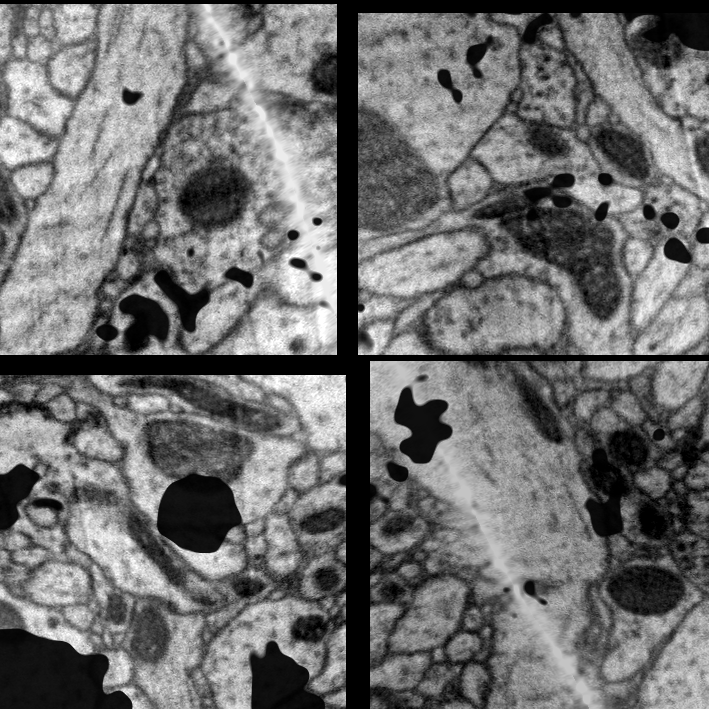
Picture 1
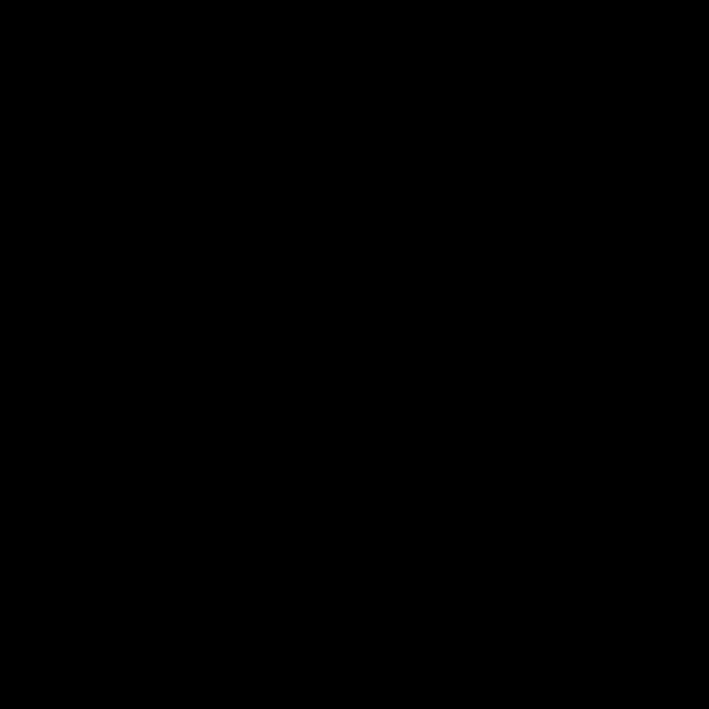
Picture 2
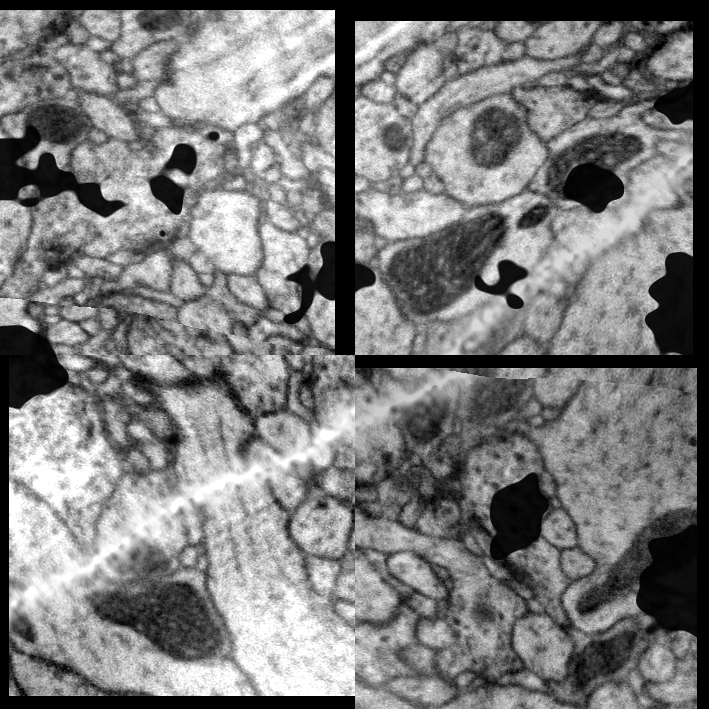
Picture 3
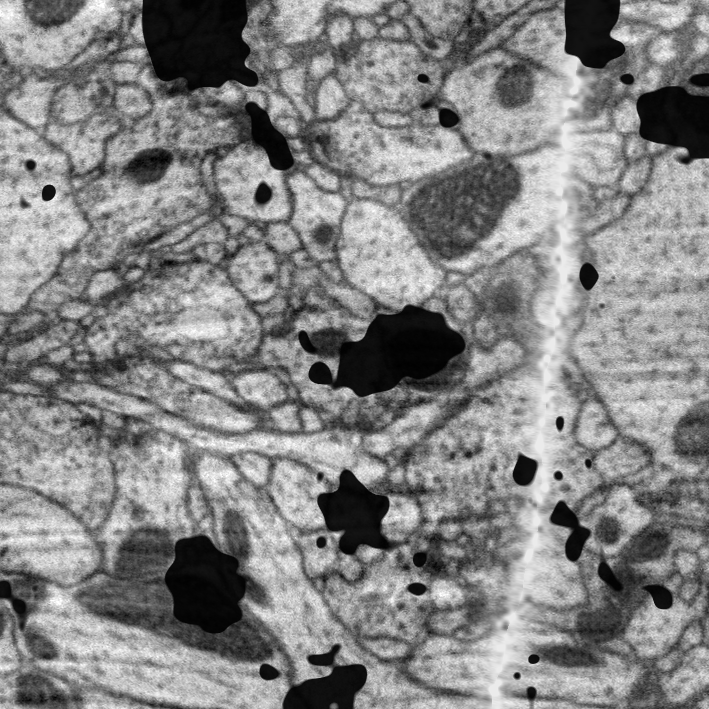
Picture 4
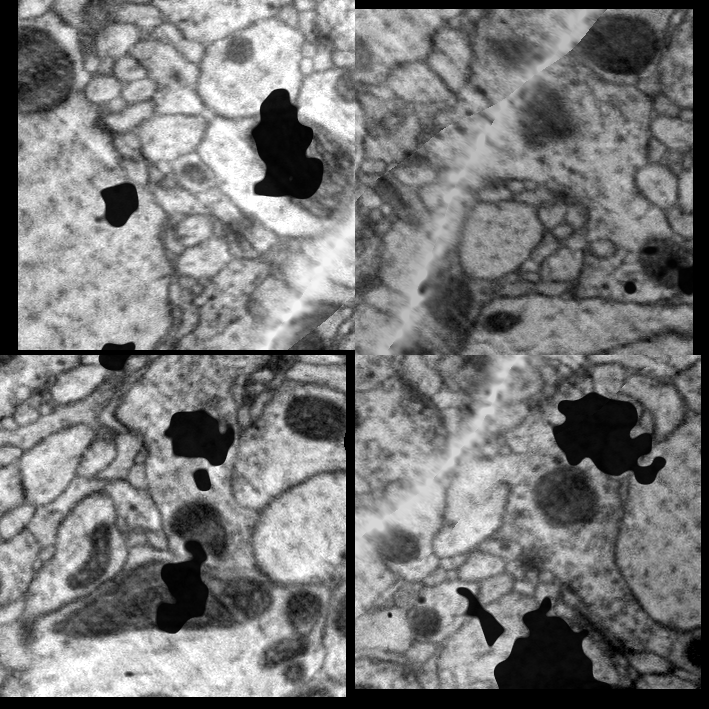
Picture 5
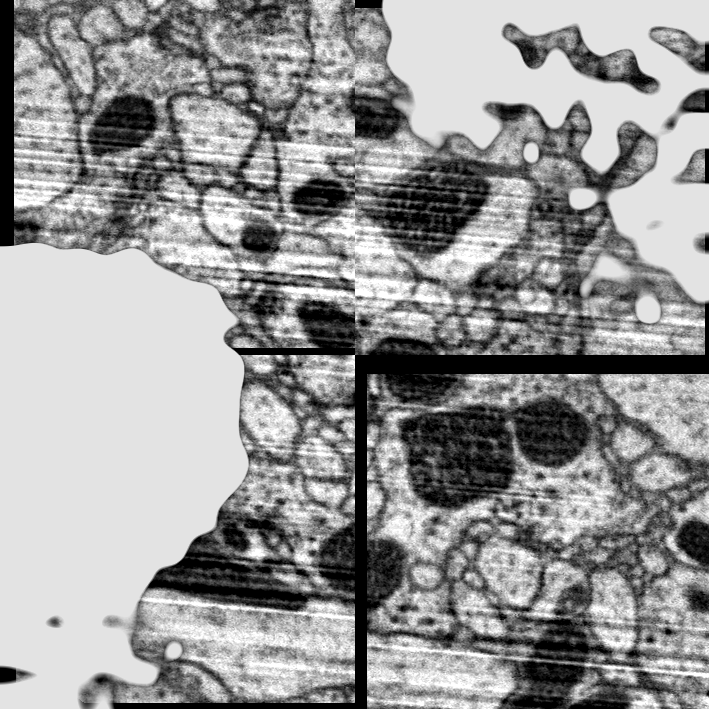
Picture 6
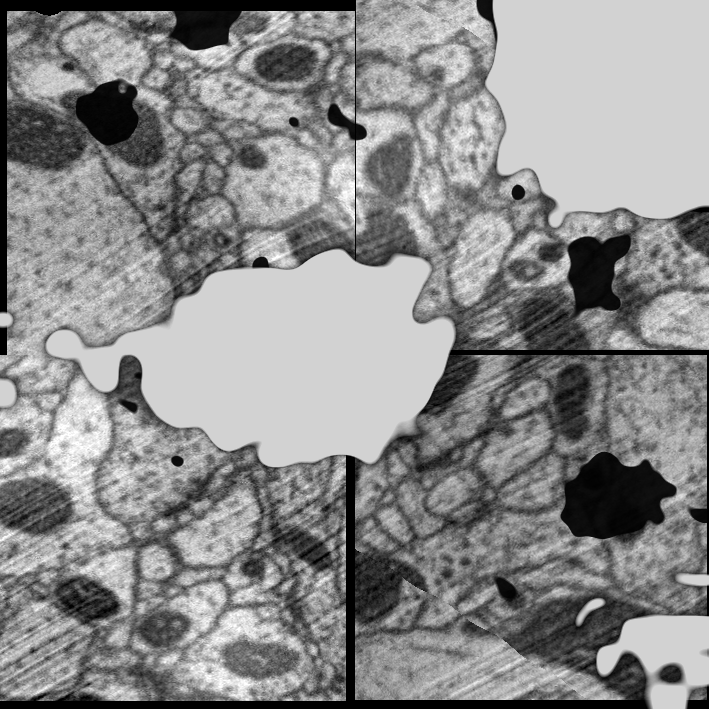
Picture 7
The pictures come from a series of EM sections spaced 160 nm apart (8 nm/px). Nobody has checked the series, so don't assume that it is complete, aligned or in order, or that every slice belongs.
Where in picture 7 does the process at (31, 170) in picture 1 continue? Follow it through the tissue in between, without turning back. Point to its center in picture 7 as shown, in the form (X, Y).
(539, 486)

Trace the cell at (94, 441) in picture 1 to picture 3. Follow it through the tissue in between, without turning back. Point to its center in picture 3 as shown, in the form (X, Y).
(552, 110)

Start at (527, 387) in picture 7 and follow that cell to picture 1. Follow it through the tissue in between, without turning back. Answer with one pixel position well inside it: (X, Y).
(29, 96)

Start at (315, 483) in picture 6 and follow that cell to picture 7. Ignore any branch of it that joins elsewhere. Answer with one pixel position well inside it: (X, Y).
(412, 501)

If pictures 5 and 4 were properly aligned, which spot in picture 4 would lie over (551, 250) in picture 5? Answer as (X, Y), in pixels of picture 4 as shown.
(465, 578)

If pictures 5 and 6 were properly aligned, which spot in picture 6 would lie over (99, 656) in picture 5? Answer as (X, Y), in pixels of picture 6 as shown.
(240, 636)

